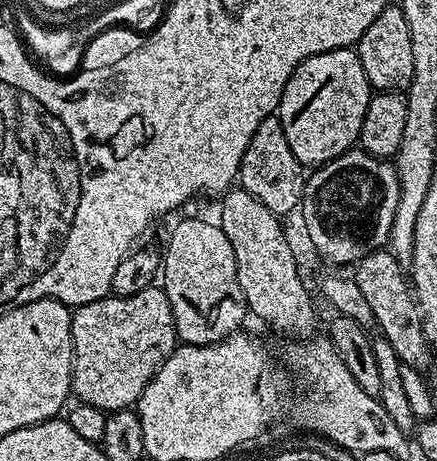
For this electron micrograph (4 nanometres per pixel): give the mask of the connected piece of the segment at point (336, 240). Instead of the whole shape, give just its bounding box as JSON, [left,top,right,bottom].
[300,147,400,266]

